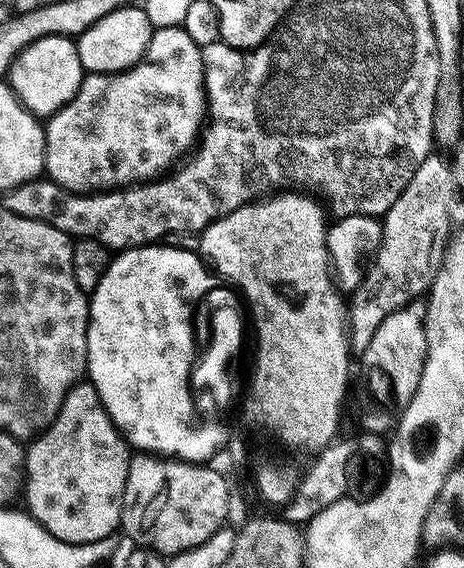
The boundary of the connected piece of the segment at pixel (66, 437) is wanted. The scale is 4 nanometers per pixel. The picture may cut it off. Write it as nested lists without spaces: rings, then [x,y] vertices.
[[[74,385],[55,421],[29,442],[24,499],[30,516],[64,543],[95,543],[118,533],[131,456],[131,446],[107,415],[96,387]]]

